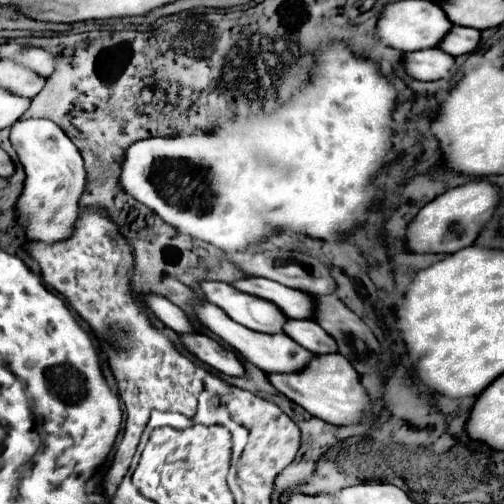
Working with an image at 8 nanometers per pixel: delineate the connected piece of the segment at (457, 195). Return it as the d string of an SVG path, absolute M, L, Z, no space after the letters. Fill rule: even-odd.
M470 180L462 186L450 188L442 196L428 202L418 216L408 224L408 248L414 252L446 252L452 254L464 246L472 246L482 228L492 220L500 206L502 188L488 180Z

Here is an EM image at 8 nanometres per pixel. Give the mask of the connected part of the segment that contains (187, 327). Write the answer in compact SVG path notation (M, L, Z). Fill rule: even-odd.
M146 296L144 302L174 332L178 332L178 334L194 334L196 332L190 318L176 304L168 302L164 296Z

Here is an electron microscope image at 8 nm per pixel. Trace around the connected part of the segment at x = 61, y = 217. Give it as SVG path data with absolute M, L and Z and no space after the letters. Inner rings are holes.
M18 120L10 130L10 142L18 152L18 158L26 170L24 192L18 200L18 222L26 230L28 240L56 242L66 240L74 234L74 224L78 218L78 200L84 190L86 172L84 162L70 138L50 120Z

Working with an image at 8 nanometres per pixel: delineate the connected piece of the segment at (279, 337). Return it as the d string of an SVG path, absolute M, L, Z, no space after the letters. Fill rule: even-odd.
M202 302L196 308L196 314L198 314L198 320L206 328L210 328L216 336L220 336L222 340L226 340L248 362L256 364L264 372L300 372L300 368L308 368L308 360L312 360L312 352L308 352L306 348L302 348L300 344L296 344L290 336L286 336L286 334L262 334L262 332L248 330L242 324L236 324L222 308L216 308L210 302Z

